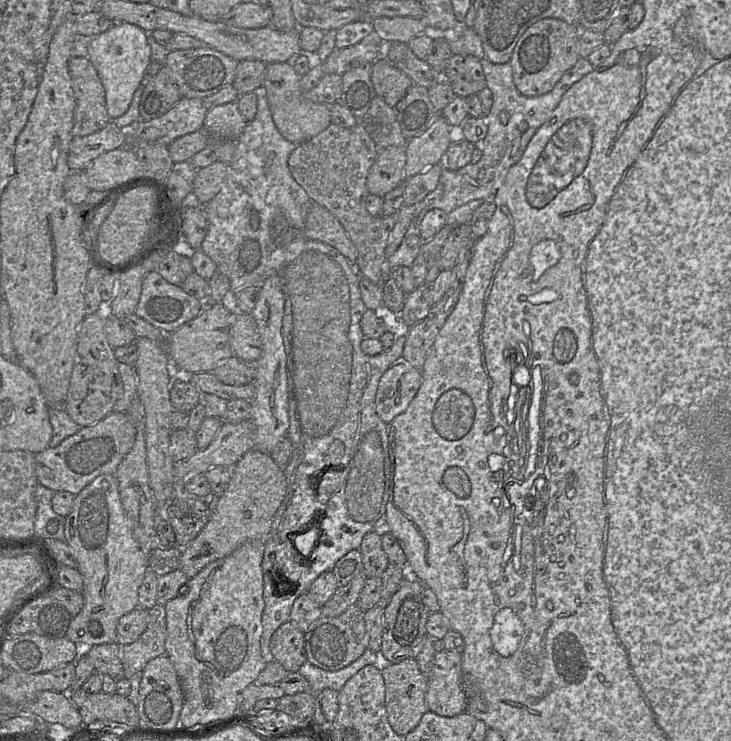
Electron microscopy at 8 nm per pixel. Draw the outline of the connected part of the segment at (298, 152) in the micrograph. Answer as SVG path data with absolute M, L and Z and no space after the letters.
M361 122L350 128L331 123L324 131L299 144L288 158L288 166L294 180L305 190L311 201L326 208L343 226L356 247L356 270L360 276L375 284L391 274L386 270L385 249L396 214L387 217L372 216L366 209L367 176L378 149L368 128Z

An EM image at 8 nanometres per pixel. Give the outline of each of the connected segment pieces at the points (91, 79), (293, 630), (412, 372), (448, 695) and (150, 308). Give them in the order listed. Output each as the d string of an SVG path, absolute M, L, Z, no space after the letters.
M71 57L68 63L75 96L74 136L86 136L109 121L105 89L97 70L87 57Z
M291 621L282 624L274 632L270 650L274 660L288 672L299 672L300 667L307 661L304 632Z
M405 360L394 363L382 375L375 399L376 411L387 424L403 413L422 382L421 369Z
M455 650L436 652L427 674L426 705L440 716L453 717L467 709L462 687L462 653Z
M150 271L142 282L135 314L169 335L198 316L205 303L167 282L157 271Z

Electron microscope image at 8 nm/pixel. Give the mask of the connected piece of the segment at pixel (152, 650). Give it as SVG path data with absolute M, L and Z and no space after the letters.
M156 604L148 610L148 625L137 641L120 646L124 678L131 680L141 674L147 663L166 655L166 613L163 605Z

